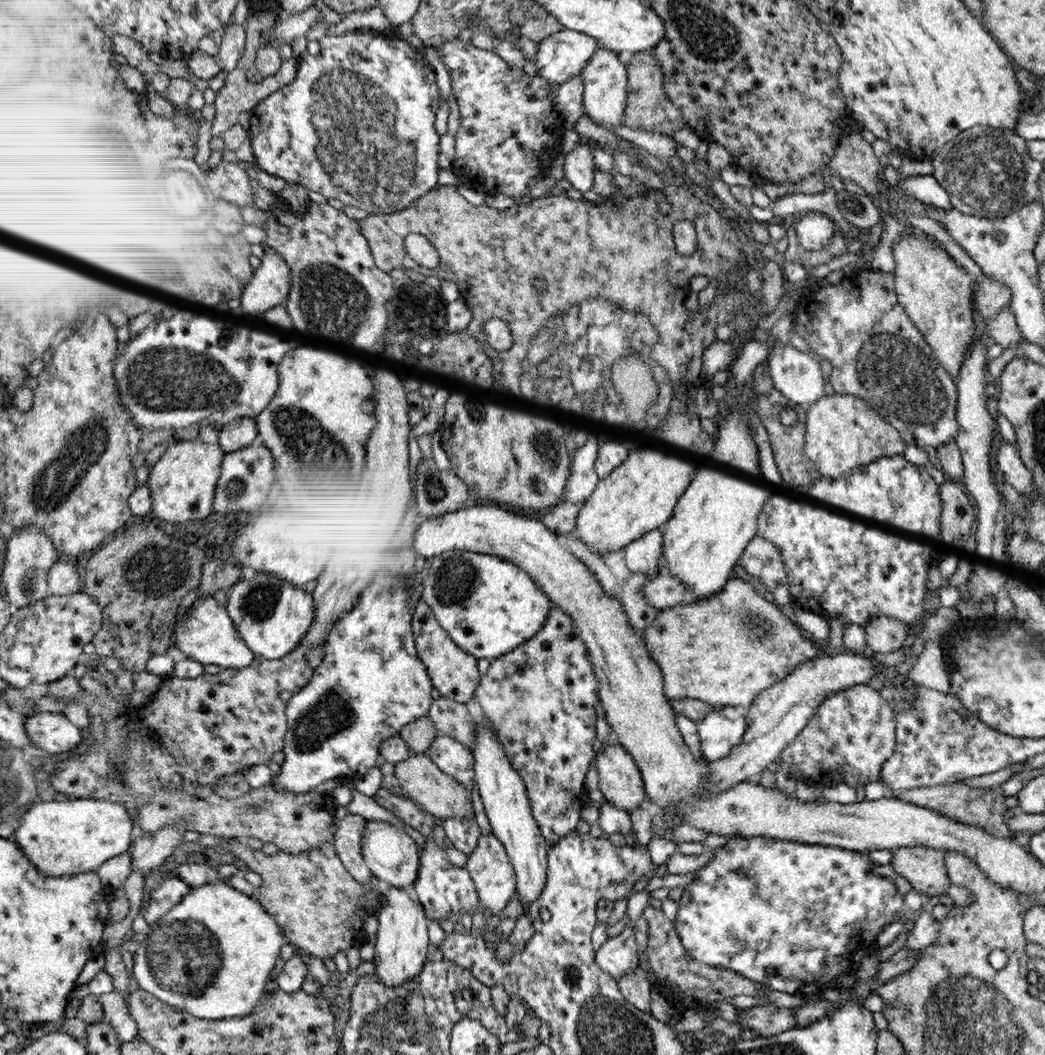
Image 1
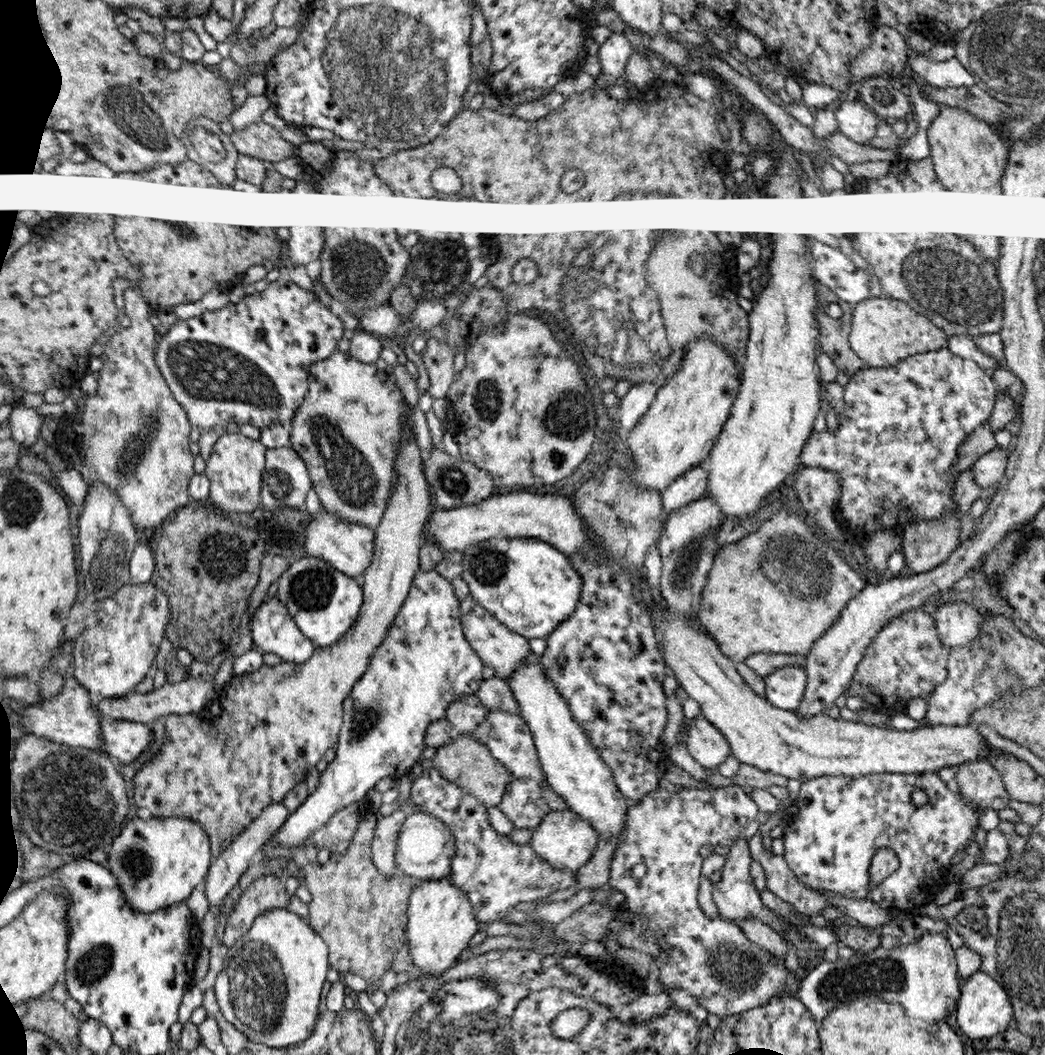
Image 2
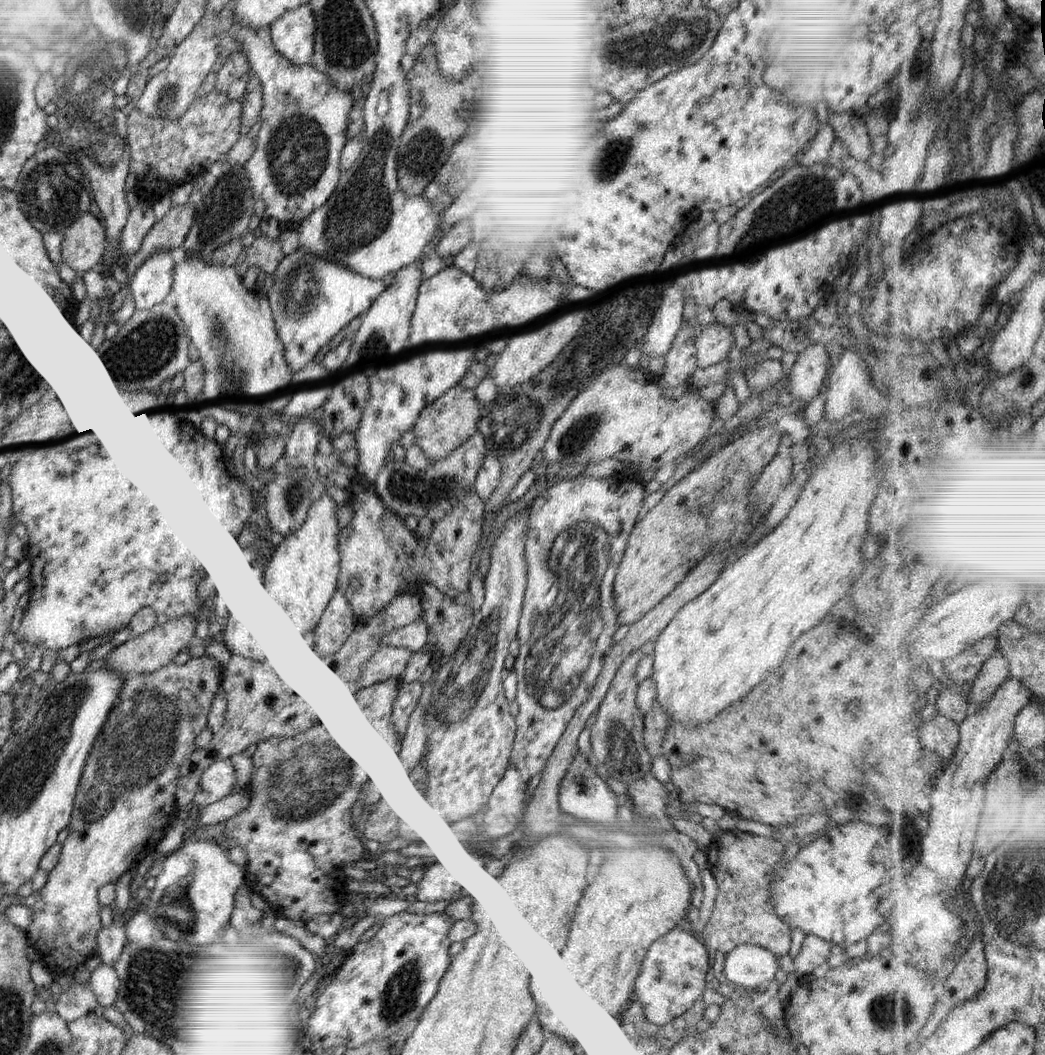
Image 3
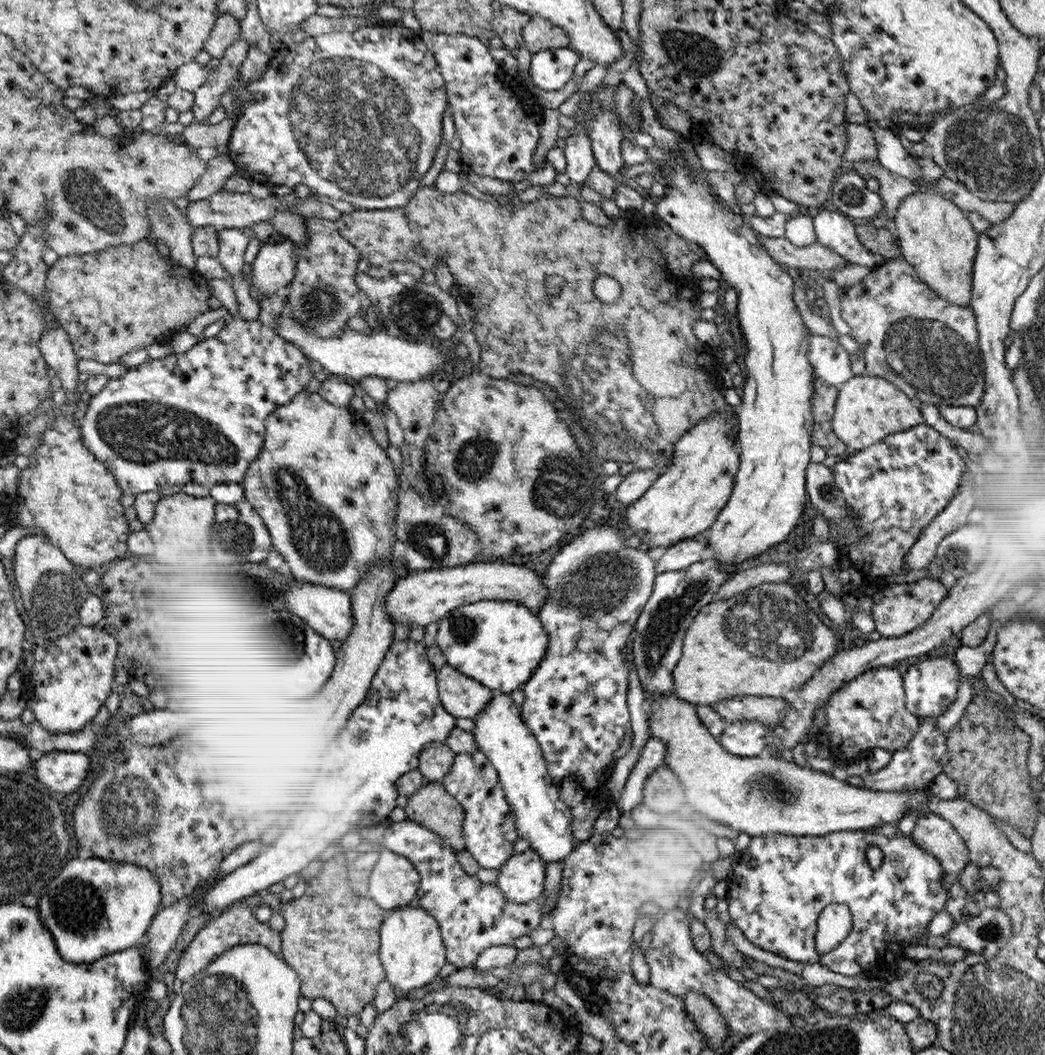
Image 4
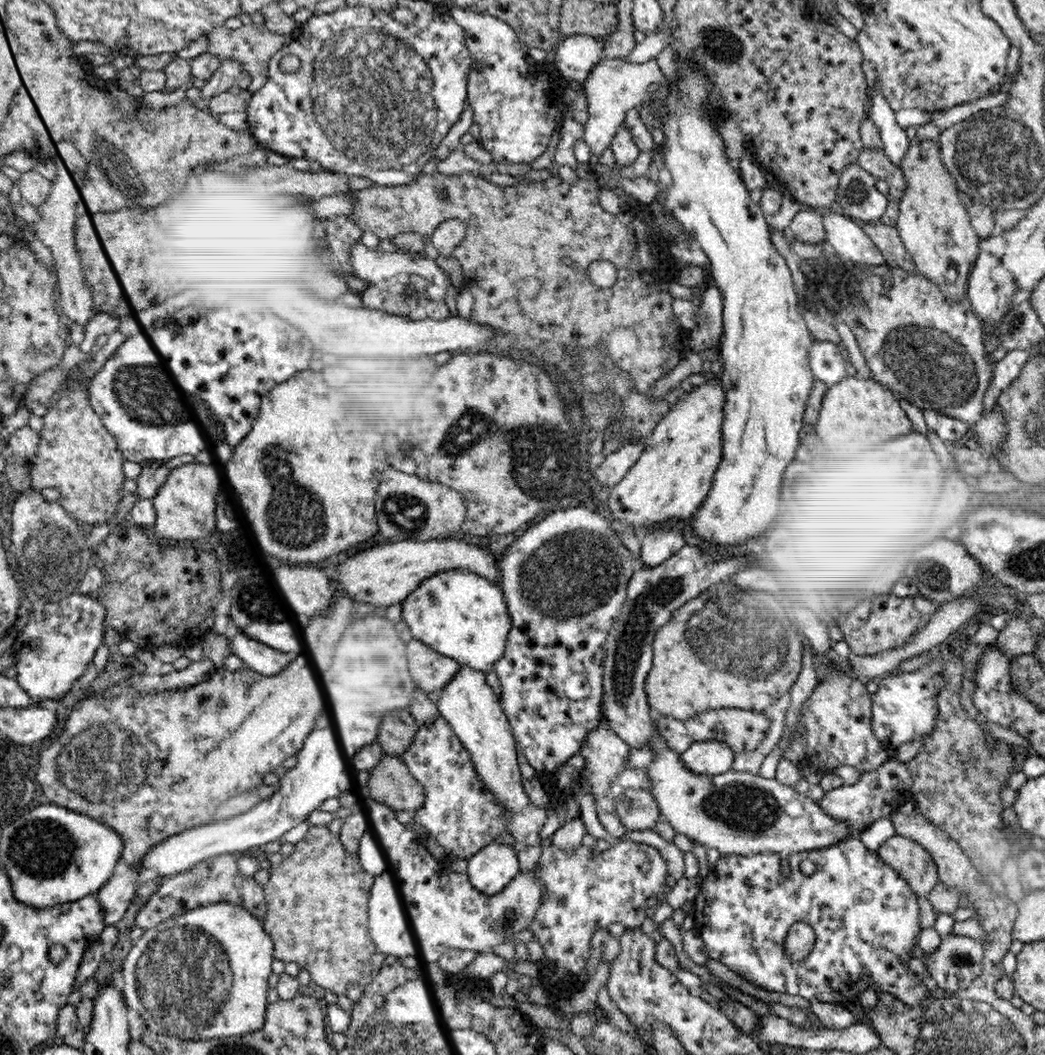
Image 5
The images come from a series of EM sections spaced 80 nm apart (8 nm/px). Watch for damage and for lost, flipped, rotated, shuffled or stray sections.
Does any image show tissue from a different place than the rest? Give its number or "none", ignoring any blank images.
3

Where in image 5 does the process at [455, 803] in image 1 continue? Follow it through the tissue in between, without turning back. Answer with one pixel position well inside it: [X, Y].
[391, 782]

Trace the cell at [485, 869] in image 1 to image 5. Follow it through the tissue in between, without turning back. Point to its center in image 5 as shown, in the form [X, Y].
[494, 868]

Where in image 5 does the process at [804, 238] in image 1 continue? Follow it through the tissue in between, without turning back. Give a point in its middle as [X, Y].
[846, 236]

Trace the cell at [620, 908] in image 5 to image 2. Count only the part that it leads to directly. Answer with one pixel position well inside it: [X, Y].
[711, 957]

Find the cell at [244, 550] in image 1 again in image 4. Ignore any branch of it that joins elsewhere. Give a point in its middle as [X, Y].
[328, 612]

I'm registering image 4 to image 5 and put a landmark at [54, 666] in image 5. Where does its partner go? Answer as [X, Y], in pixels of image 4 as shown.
[70, 705]

